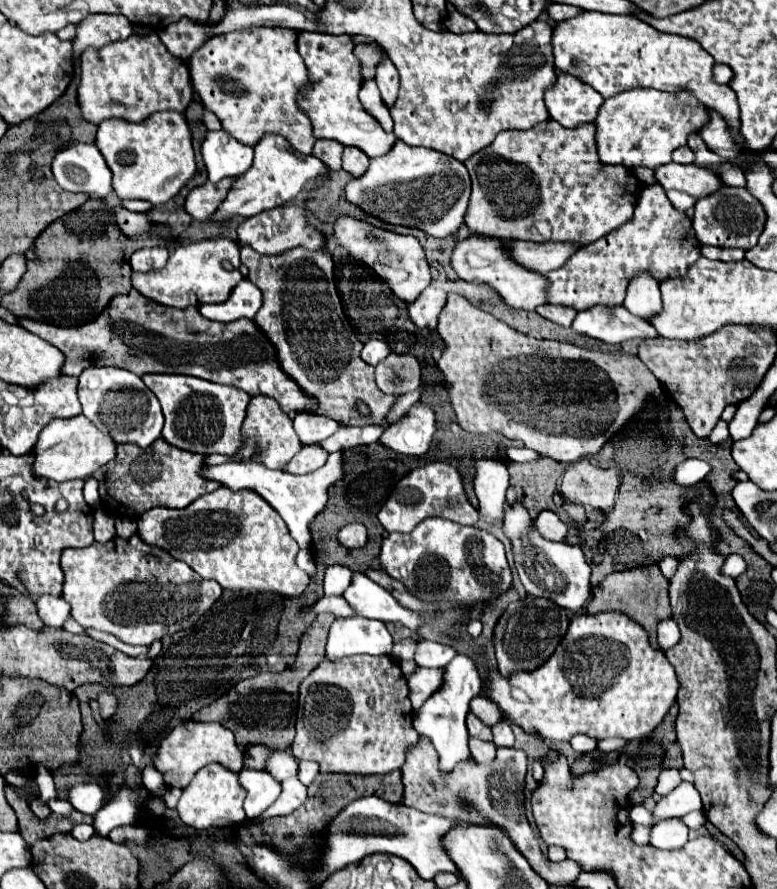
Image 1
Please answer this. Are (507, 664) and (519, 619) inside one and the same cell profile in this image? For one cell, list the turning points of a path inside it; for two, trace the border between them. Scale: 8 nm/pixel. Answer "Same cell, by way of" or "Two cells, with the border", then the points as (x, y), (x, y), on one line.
Same cell, by way of (510, 664)

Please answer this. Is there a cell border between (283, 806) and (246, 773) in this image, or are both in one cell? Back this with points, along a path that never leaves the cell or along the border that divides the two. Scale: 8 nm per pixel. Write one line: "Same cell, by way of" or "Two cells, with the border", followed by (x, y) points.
Two cells, with the border (256, 820), (278, 799), (278, 796), (281, 794), (282, 791), (280, 782)

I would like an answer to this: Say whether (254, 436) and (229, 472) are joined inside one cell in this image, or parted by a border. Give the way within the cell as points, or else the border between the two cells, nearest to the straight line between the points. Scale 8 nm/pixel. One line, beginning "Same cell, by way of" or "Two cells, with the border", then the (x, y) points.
Two cells, with the border (206, 465), (220, 465), (221, 463), (236, 460), (256, 461), (257, 463), (265, 464), (267, 467), (273, 468), (274, 470), (285, 470)

